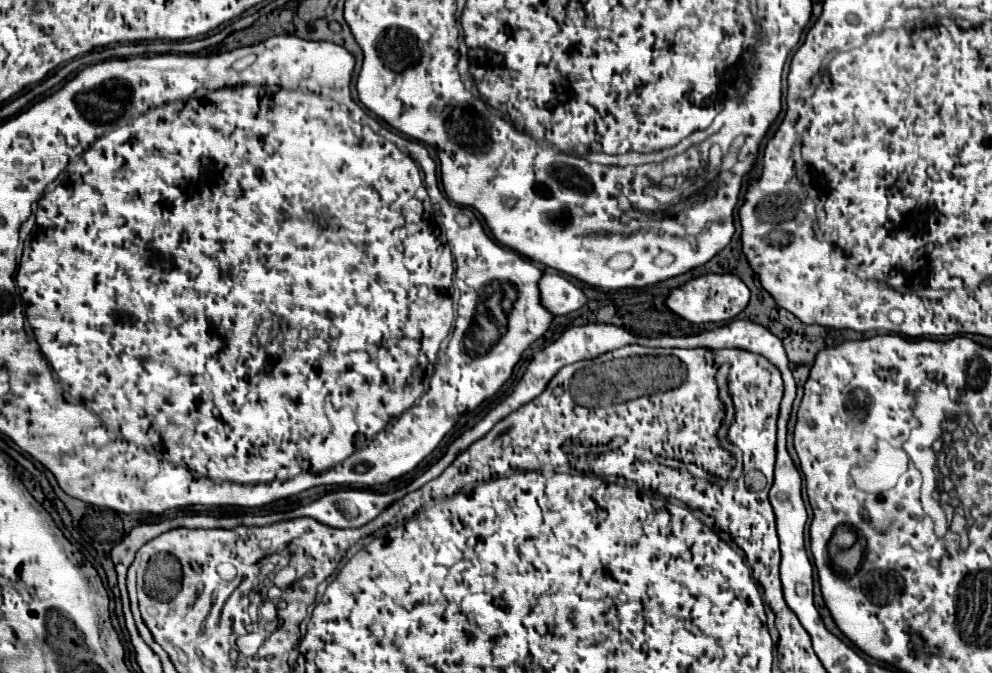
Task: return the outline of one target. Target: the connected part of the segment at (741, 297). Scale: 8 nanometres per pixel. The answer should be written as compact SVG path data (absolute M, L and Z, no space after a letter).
M705 274L695 280L689 280L677 290L671 290L667 298L667 306L681 318L693 322L693 324L703 324L703 322L725 322L735 318L739 312L745 310L749 304L751 292L745 286L745 282L735 276L735 274Z

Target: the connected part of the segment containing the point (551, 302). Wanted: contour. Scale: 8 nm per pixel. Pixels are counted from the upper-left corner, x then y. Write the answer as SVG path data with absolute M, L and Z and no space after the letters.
M545 274L539 282L539 290L543 306L555 316L575 312L587 304L583 290L557 274Z

